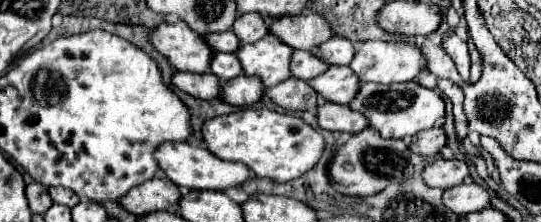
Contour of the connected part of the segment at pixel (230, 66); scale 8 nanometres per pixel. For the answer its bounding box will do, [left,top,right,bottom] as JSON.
[210,53,242,83]

